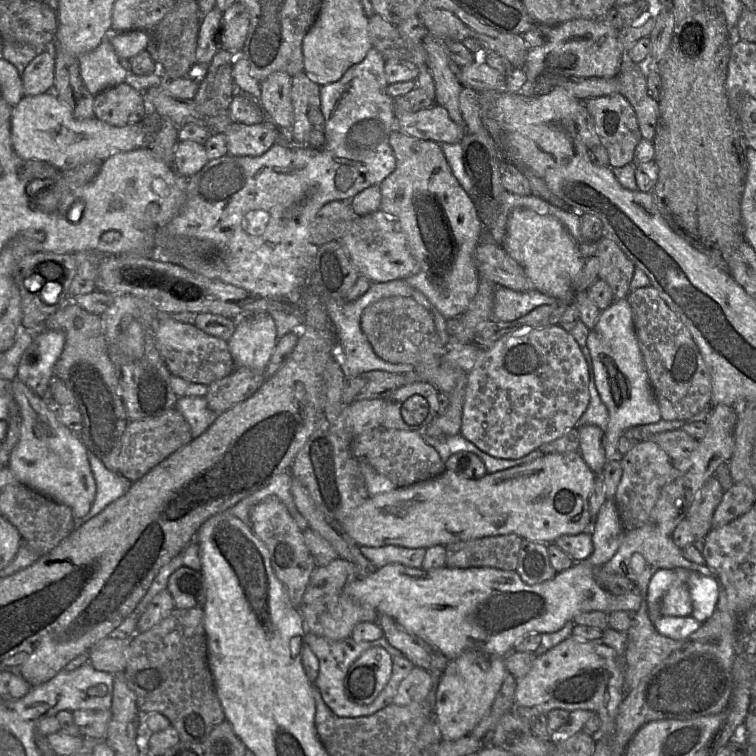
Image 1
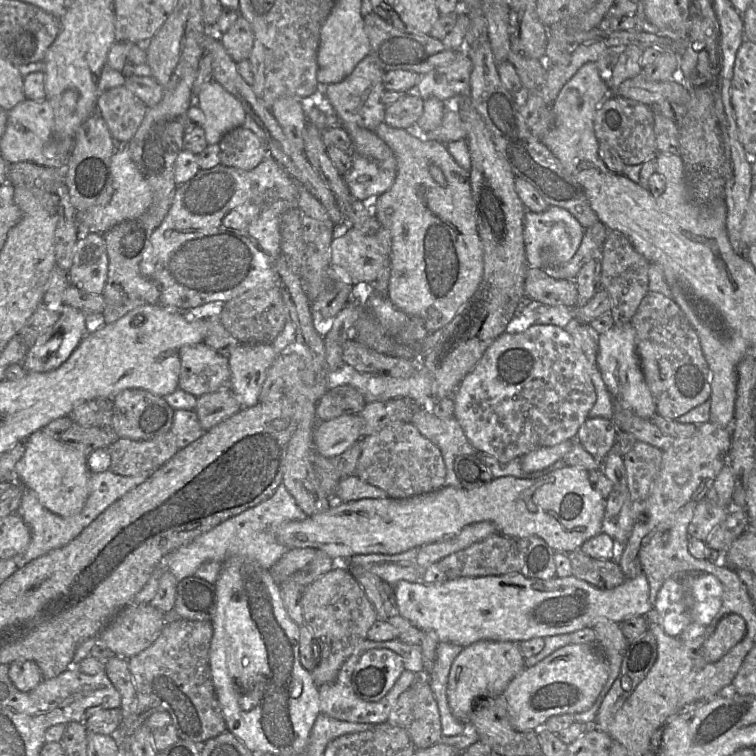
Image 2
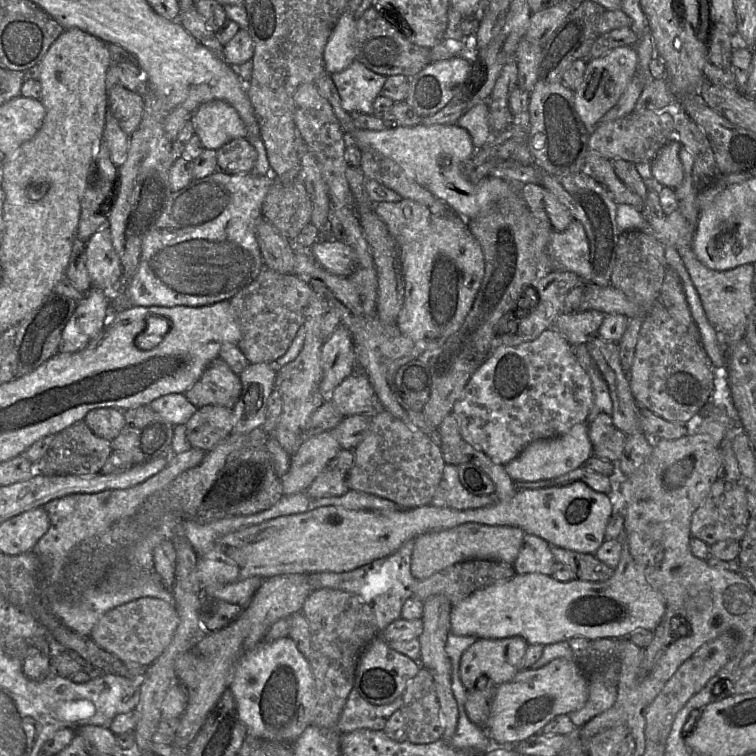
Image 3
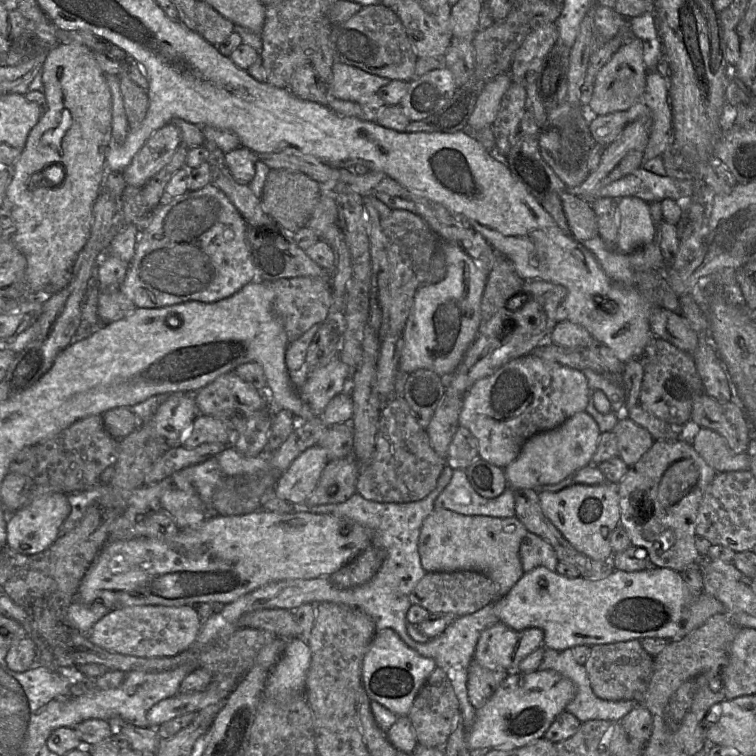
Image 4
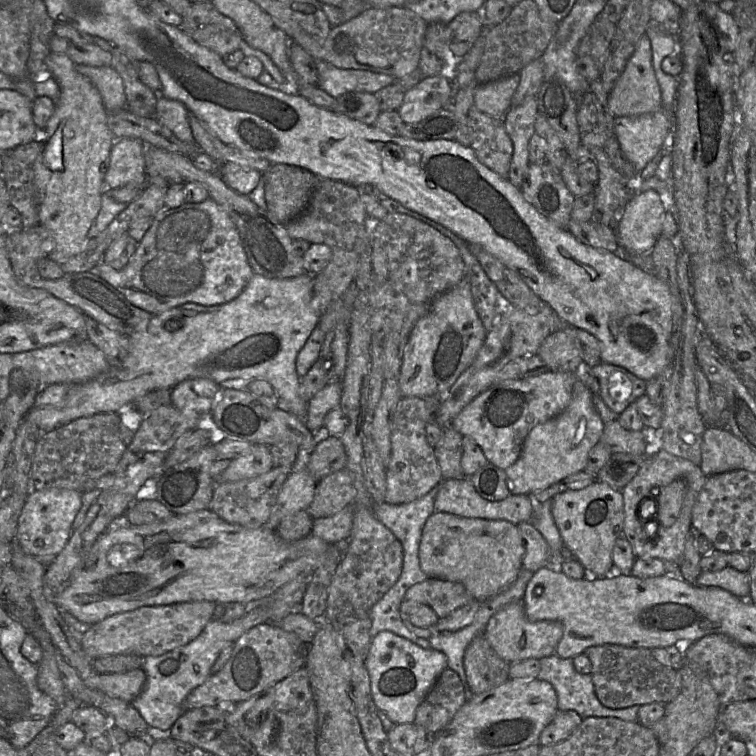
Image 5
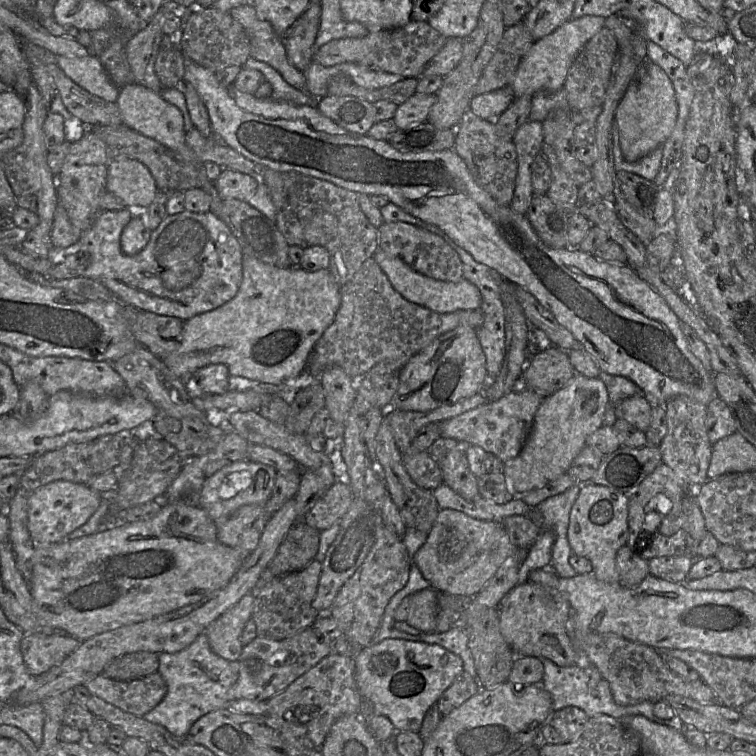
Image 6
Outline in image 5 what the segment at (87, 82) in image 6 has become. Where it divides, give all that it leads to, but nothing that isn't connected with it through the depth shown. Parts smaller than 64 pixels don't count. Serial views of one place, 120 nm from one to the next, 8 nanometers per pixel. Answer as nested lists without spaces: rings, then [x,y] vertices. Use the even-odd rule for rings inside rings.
[[[75,64],[75,69],[97,88],[107,112],[118,112],[126,108],[124,84],[112,66],[93,67]]]

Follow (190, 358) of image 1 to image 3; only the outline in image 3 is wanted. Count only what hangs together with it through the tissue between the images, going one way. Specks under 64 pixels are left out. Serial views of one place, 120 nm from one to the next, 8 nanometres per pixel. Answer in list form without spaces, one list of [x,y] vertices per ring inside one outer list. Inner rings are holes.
[[[217,357],[184,395],[197,408],[219,405],[233,409],[241,392],[239,376],[221,357]]]

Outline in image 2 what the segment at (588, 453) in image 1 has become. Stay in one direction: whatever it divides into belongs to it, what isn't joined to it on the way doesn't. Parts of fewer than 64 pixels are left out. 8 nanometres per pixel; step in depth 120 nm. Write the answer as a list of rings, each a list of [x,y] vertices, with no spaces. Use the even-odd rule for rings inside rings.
[[[586,418],[579,427],[576,440],[597,462],[602,463],[612,449],[617,431],[613,419]]]

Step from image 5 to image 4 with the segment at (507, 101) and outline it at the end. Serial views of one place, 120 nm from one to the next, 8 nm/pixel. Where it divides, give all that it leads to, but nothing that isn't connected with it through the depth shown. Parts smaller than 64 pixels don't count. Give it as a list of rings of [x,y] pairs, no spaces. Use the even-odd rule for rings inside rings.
[[[503,73],[485,85],[468,120],[468,129],[480,130],[492,126],[499,111],[502,97],[512,82],[511,75]]]

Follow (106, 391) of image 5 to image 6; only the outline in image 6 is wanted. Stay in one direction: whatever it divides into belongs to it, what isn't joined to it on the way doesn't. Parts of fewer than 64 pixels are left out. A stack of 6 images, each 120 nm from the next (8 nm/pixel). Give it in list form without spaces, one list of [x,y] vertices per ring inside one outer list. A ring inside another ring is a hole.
[[[243,253],[242,265],[243,277],[236,295],[222,306],[184,321],[179,347],[164,357],[163,363],[181,379],[216,363],[225,364],[230,376],[241,376],[264,384],[280,385],[302,374],[304,378],[313,379],[304,370],[315,344],[334,321],[341,301],[340,286],[328,268],[314,272],[299,266],[279,268],[246,253]]]

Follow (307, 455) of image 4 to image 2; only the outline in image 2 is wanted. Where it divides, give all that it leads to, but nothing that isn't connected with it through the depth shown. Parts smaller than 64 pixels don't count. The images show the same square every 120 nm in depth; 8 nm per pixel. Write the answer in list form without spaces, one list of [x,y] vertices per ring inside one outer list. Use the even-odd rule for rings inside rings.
[[[359,414],[337,417],[319,422],[314,434],[316,453],[326,458],[341,455],[363,437],[363,421]]]

